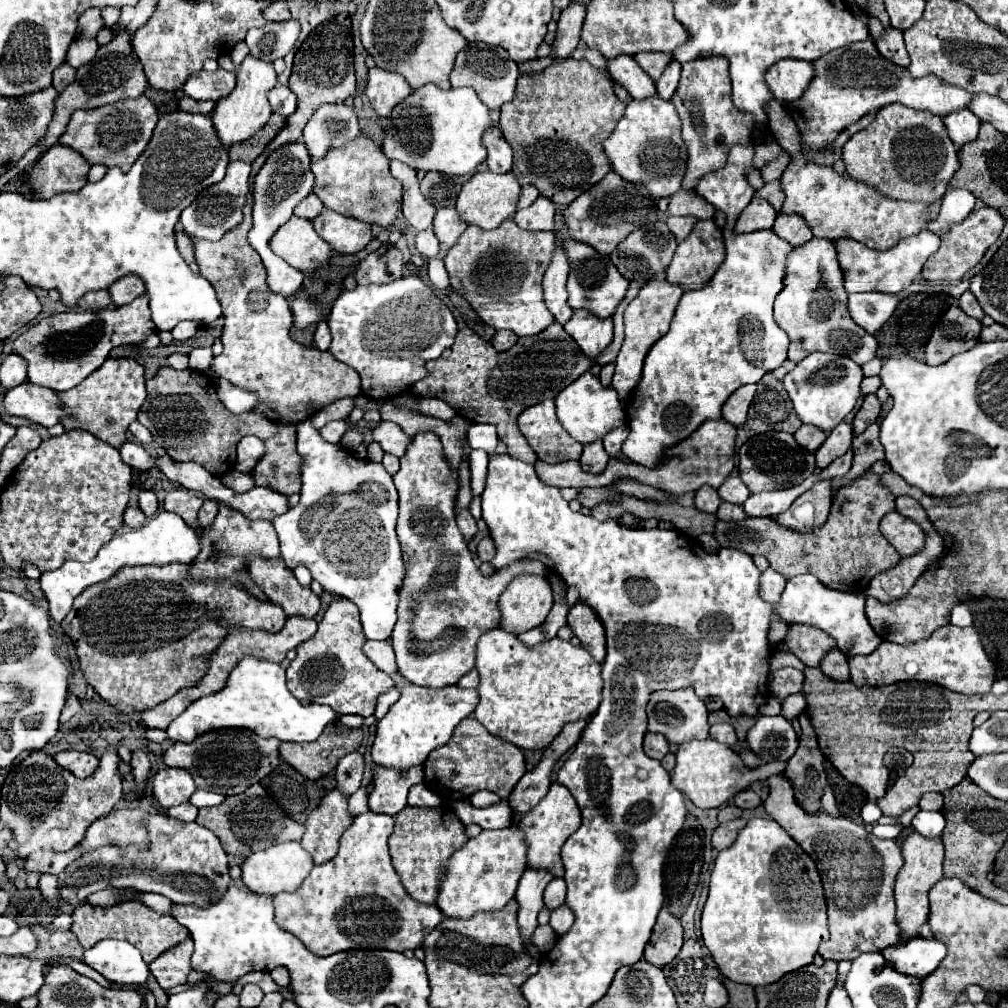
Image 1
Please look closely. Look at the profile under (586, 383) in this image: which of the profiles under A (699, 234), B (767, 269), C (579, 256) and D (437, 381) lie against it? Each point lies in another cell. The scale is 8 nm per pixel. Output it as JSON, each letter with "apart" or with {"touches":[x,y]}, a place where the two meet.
{"A":"apart","B":{"touches":[625,412]},"C":"apart","D":{"touches":[570,383]}}

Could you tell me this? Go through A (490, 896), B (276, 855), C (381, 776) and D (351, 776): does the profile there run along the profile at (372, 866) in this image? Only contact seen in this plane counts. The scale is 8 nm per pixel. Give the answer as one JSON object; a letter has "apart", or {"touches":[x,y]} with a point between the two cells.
{"A":{"touches":[440,910]},"B":{"touches":[298,887]},"C":{"touches":[381,813]},"D":"apart"}

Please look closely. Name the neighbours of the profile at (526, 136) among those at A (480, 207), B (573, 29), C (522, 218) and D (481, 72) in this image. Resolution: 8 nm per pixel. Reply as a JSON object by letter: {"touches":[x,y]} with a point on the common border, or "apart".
{"A":{"touches":[516,178]},"B":{"touches":[562,59]},"C":{"touches":[549,200]},"D":{"touches":[514,92]}}

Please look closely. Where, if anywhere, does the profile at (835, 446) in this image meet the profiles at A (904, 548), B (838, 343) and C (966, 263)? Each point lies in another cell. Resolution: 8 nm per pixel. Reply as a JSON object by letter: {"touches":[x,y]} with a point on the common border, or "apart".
{"A":"apart","B":"apart","C":"apart"}

